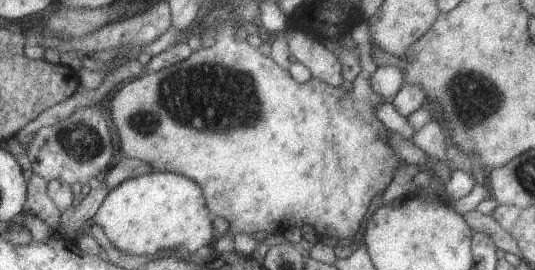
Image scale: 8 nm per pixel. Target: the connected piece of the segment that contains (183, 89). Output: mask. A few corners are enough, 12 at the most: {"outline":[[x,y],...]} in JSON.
{"outline":[[211,21],[105,104],[229,234],[345,243],[407,165],[374,106]]}

